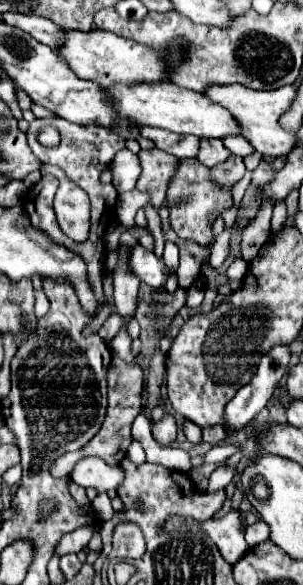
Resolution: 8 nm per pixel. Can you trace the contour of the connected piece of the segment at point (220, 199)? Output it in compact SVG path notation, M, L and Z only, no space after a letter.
M196 159L178 161L178 171L174 173L174 179L170 179L166 201L168 201L168 209L170 209L170 223L172 223L172 229L176 231L176 235L190 237L200 245L206 245L212 239L212 231L210 231L212 225L208 223L208 213L222 211L234 203L230 193L212 185L208 167L200 165Z

